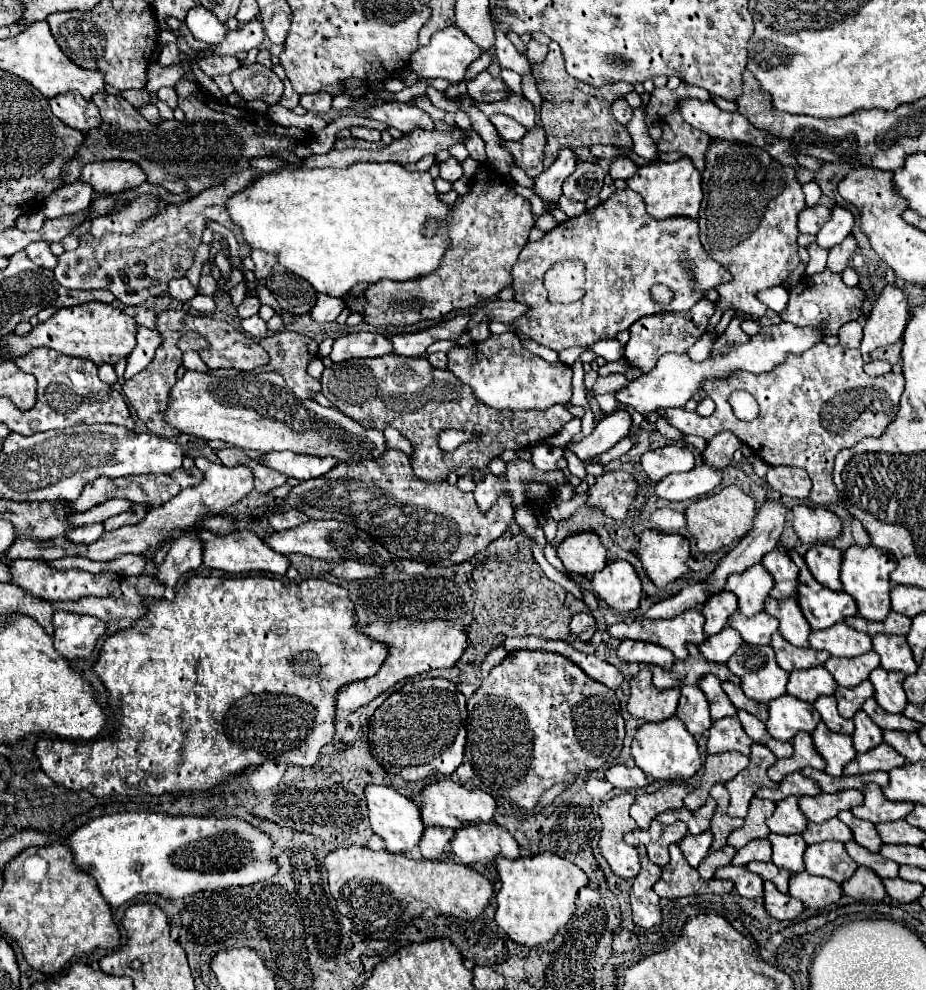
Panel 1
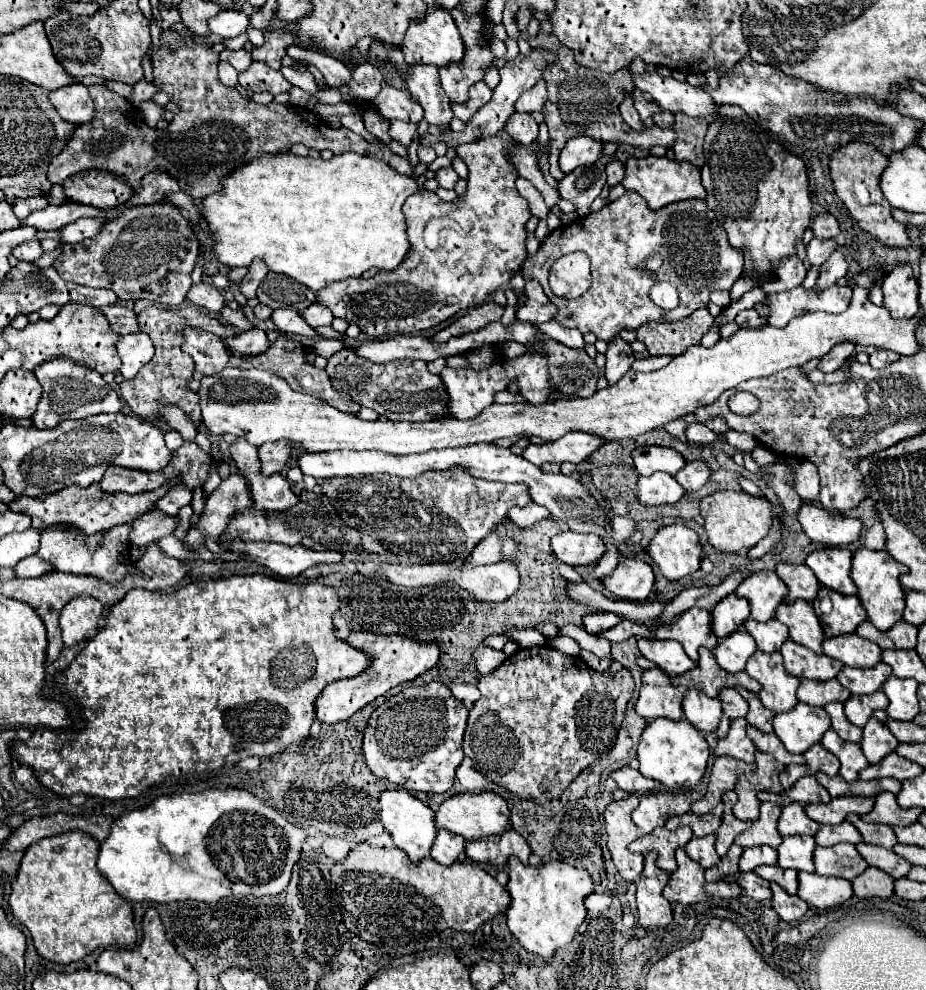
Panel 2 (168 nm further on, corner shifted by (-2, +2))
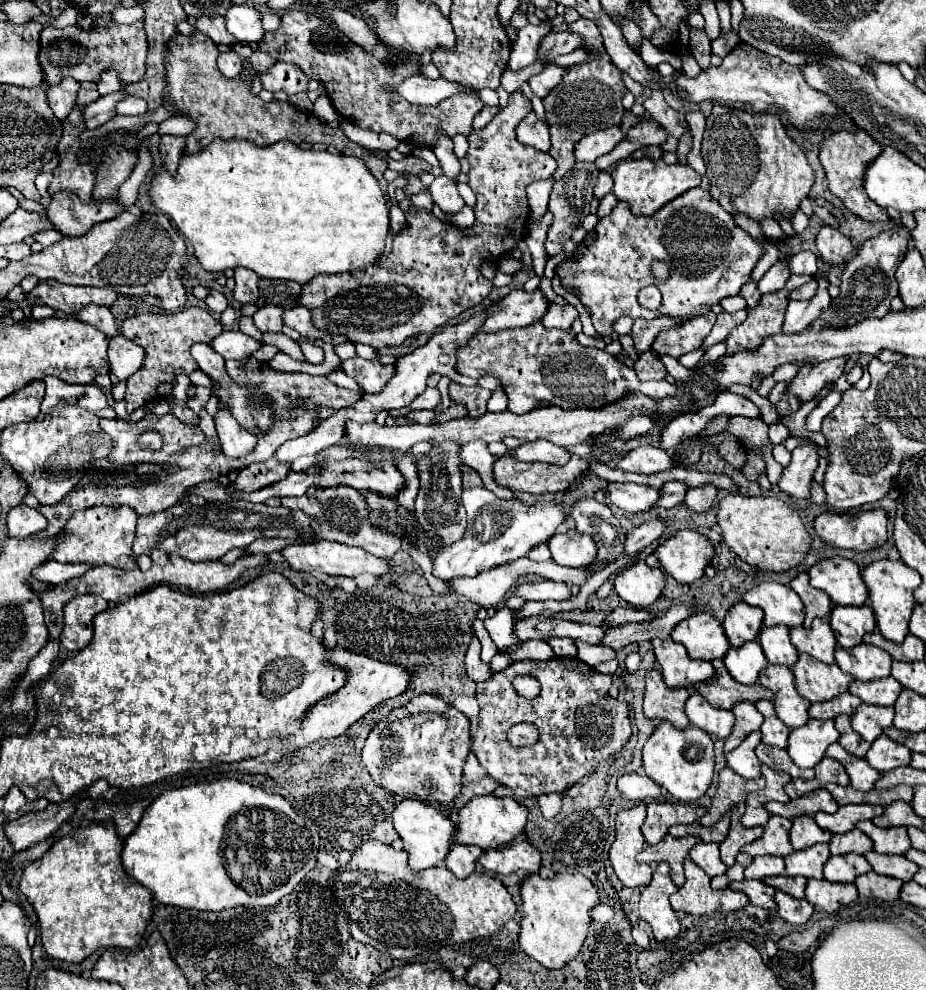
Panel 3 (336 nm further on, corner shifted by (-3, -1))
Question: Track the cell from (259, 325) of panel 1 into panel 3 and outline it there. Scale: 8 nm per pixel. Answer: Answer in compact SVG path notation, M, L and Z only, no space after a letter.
M224 331L212 341L212 349L220 353L224 359L244 359L260 347L262 343L258 343L250 335L244 335L242 331Z

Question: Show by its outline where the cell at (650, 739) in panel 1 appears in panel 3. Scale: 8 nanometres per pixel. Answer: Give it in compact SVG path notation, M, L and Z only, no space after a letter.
M662 721L642 747L646 775L664 787L678 801L690 803L706 793L714 775L714 743L710 735L698 727L676 729L670 721Z

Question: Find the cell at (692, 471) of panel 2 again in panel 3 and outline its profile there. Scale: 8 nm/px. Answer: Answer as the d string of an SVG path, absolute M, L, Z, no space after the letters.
M668 481L668 483L664 483L662 497L660 497L660 501L658 501L656 507L670 509L670 507L682 503L682 499L686 497L686 491L688 491L688 485L682 483L682 481Z

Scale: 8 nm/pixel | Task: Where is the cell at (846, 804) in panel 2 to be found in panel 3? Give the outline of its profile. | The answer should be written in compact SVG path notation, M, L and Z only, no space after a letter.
M844 805L836 813L818 813L814 815L814 821L830 831L830 833L846 833L854 829L854 825L862 819L872 819L882 815L884 807L880 805Z

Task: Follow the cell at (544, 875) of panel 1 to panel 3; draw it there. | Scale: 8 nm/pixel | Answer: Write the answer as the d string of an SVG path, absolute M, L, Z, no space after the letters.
M558 873L554 879L528 875L520 885L520 949L548 969L561 969L578 955L594 905L598 905L596 887L582 873Z

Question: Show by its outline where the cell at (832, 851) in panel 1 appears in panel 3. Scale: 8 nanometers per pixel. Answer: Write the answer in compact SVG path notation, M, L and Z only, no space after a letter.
M850 853L850 855L836 855L830 857L826 861L824 867L824 879L828 881L838 881L838 883L854 883L854 879L862 873L872 871L870 863L858 855L858 853Z

